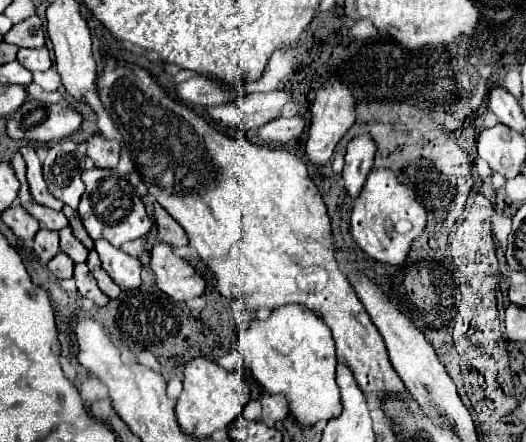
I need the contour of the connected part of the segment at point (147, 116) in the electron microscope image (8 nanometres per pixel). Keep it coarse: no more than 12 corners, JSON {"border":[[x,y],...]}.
{"border":[[148,69],[96,85],[224,297],[308,307],[366,395],[406,391],[300,157]]}

